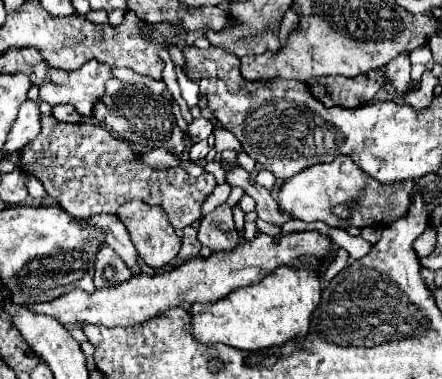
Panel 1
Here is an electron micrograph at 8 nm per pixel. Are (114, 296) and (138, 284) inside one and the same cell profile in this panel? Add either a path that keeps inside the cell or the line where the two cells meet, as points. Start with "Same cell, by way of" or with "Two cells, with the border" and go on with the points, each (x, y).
Same cell, by way of (126, 289)

